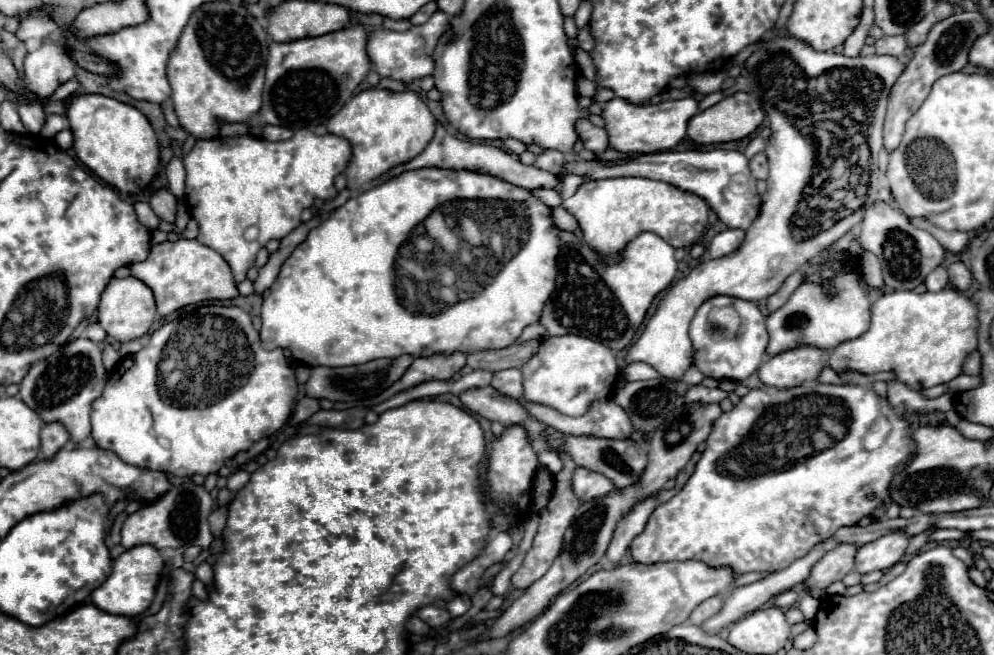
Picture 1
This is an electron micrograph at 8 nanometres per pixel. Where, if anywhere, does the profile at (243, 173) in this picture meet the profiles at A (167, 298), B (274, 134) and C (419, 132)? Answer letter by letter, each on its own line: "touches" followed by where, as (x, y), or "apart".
A: touches (220, 255)
B: touches (277, 140)
C: touches (350, 145)

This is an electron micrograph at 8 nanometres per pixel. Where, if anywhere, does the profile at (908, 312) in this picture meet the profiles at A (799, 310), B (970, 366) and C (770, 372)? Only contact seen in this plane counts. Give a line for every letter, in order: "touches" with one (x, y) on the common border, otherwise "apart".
A: touches (859, 335)
B: touches (966, 358)
C: touches (826, 358)

